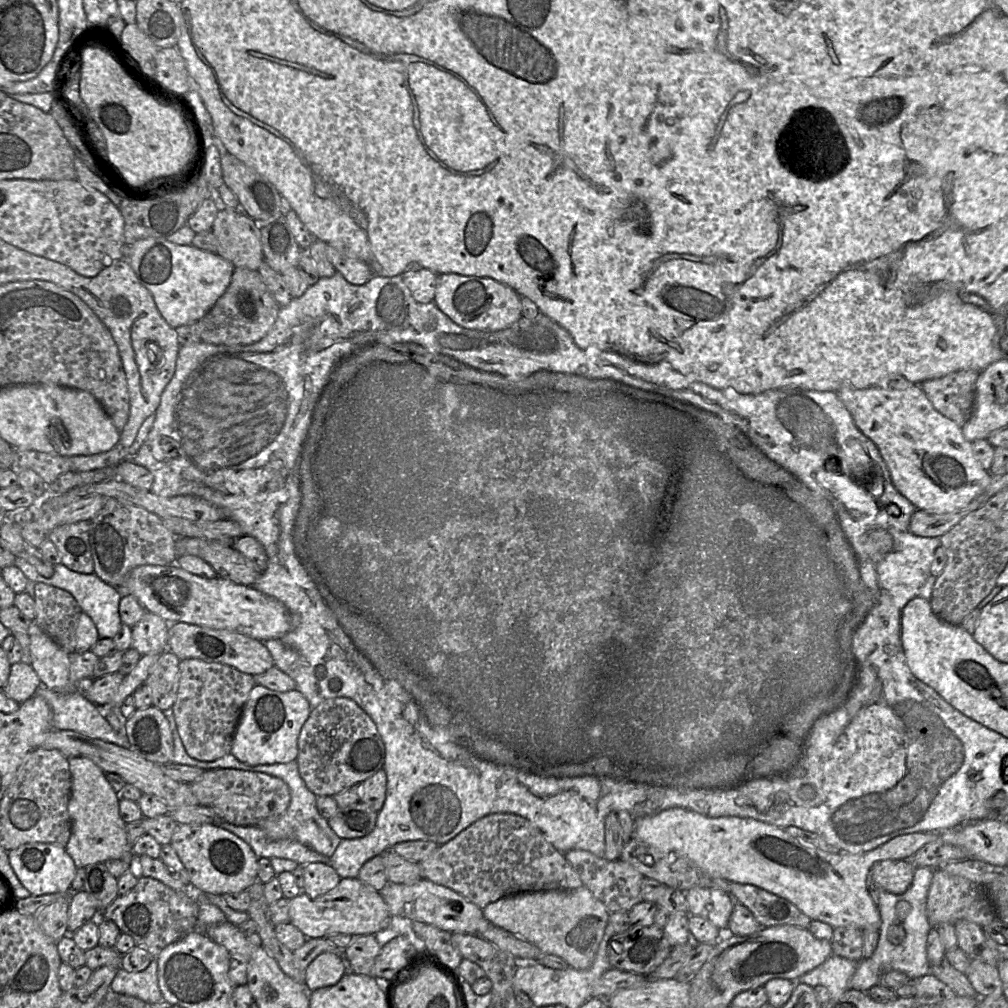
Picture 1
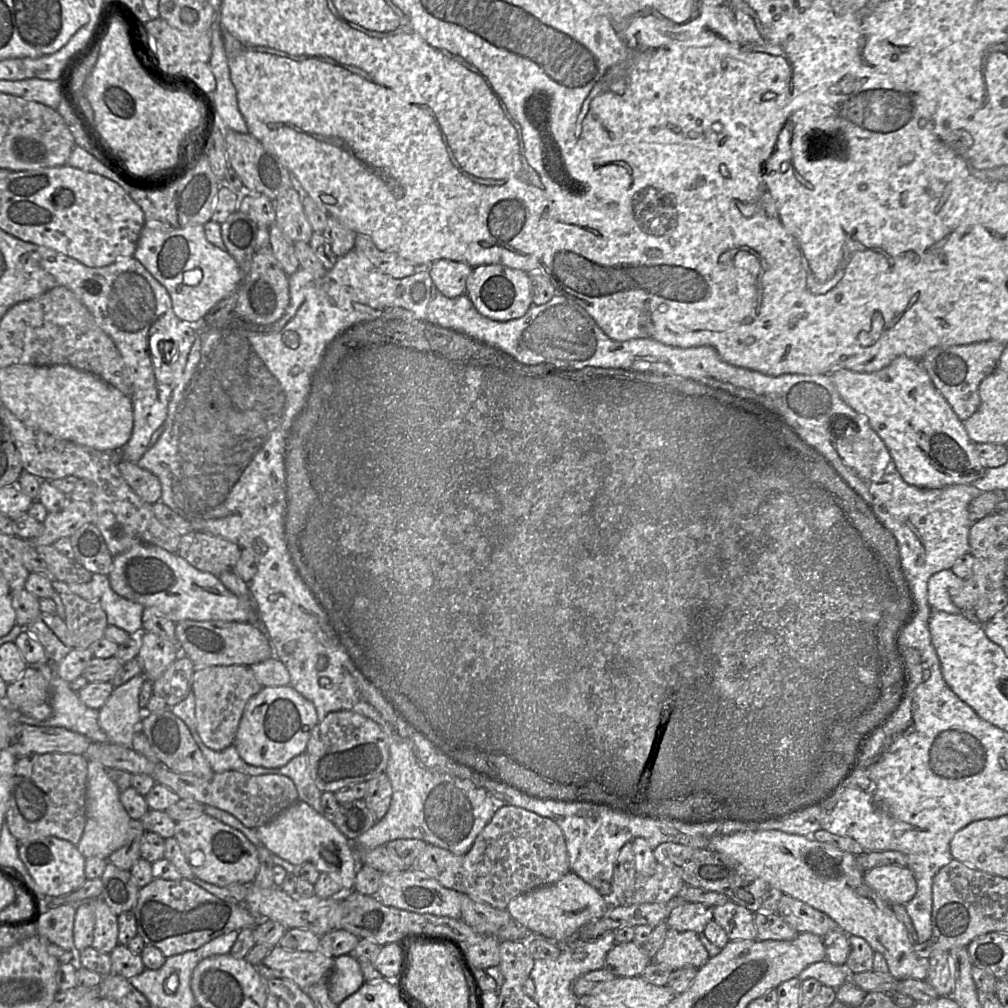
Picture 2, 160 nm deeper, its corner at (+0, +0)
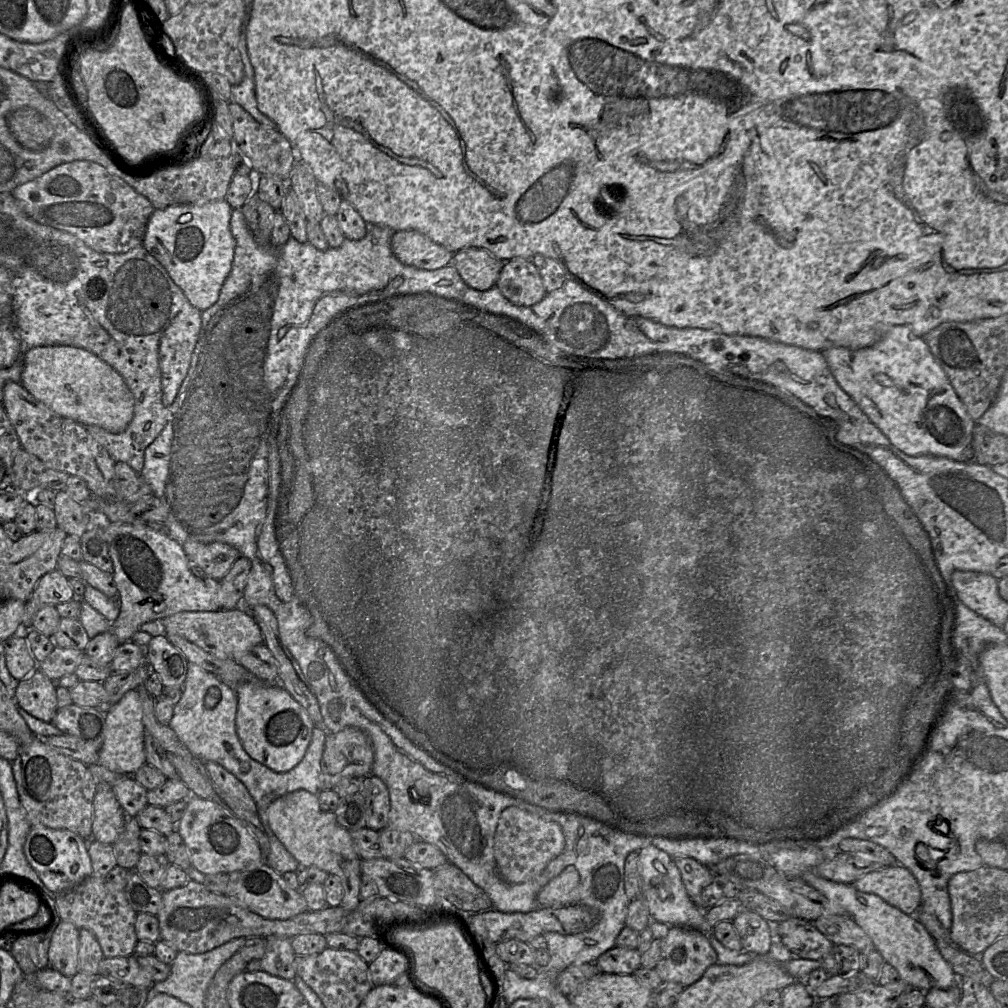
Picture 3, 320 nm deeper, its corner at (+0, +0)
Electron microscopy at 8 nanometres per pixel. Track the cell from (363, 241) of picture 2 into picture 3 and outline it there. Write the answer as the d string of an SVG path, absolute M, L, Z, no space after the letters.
M415 230L396 231L391 249L399 261L419 269L438 269L452 261L454 253Z

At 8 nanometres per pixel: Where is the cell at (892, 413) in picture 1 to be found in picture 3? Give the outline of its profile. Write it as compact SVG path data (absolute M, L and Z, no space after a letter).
M897 325L889 329L884 336L875 344L851 350L844 347L830 347L822 351L824 359L839 386L855 401L860 409L867 415L871 422L888 438L888 440L900 451L909 456L933 455L946 457L951 460L969 463L975 461L973 449L974 420L968 414L965 405L956 394L947 375L931 354L923 337L917 336L910 327Z

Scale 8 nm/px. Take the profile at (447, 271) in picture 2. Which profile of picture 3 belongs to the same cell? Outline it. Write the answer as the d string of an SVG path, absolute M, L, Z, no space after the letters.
M470 247L454 253L449 264L455 267L467 286L486 291L496 285L503 261L483 248Z

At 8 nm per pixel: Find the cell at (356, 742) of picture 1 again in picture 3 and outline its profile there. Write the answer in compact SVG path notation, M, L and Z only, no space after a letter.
M346 727L337 733L329 733L321 759L319 782L322 790L332 790L345 778L364 778L372 772L374 749L369 736L356 727Z

